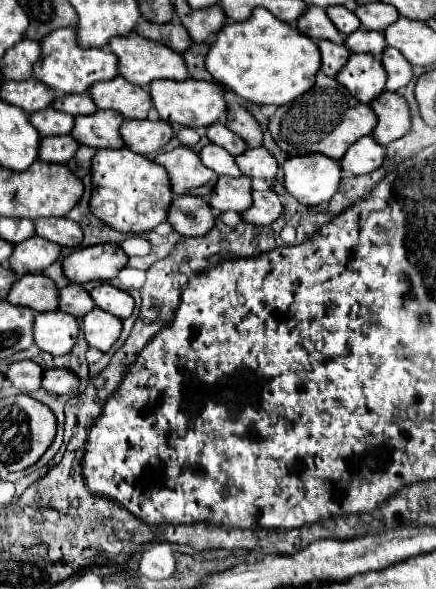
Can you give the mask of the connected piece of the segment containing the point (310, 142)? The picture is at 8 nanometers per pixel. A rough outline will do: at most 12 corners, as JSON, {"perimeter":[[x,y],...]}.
{"perimeter":[[319,72],[269,122],[289,154],[341,160],[377,116]]}

